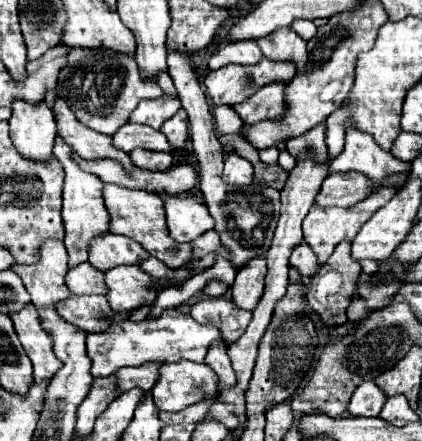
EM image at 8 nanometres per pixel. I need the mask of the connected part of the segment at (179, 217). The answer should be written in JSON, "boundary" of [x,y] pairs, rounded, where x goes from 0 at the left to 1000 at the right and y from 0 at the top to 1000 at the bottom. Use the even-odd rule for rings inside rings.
{"boundary":[[[398,444],[389,472],[403,535],[417,549],[455,549],[507,517],[507,494],[498,494],[479,454]]]}

